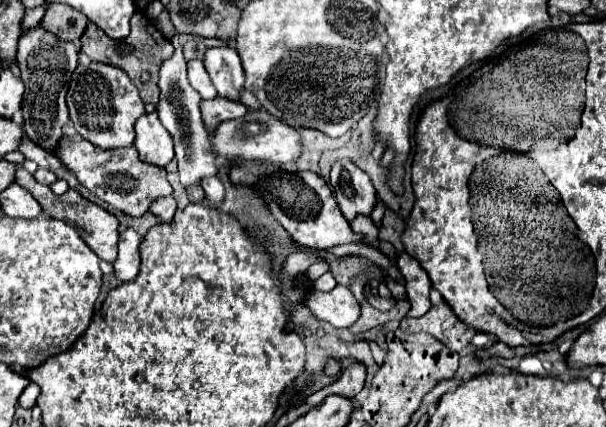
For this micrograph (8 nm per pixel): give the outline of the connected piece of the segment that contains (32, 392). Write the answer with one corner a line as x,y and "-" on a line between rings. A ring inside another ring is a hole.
30,383
24,391
22,391
22,395
20,395
20,407
24,407
24,409
32,409
34,405
36,405
36,397
40,395
40,387
36,385
36,383

